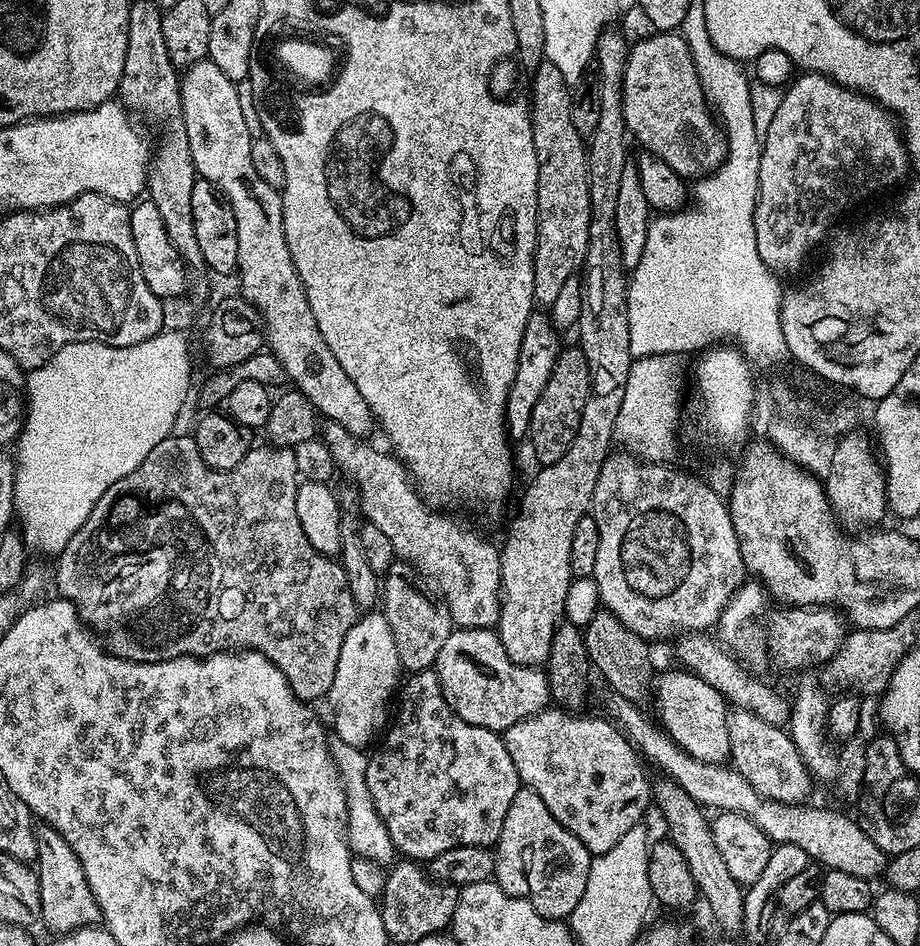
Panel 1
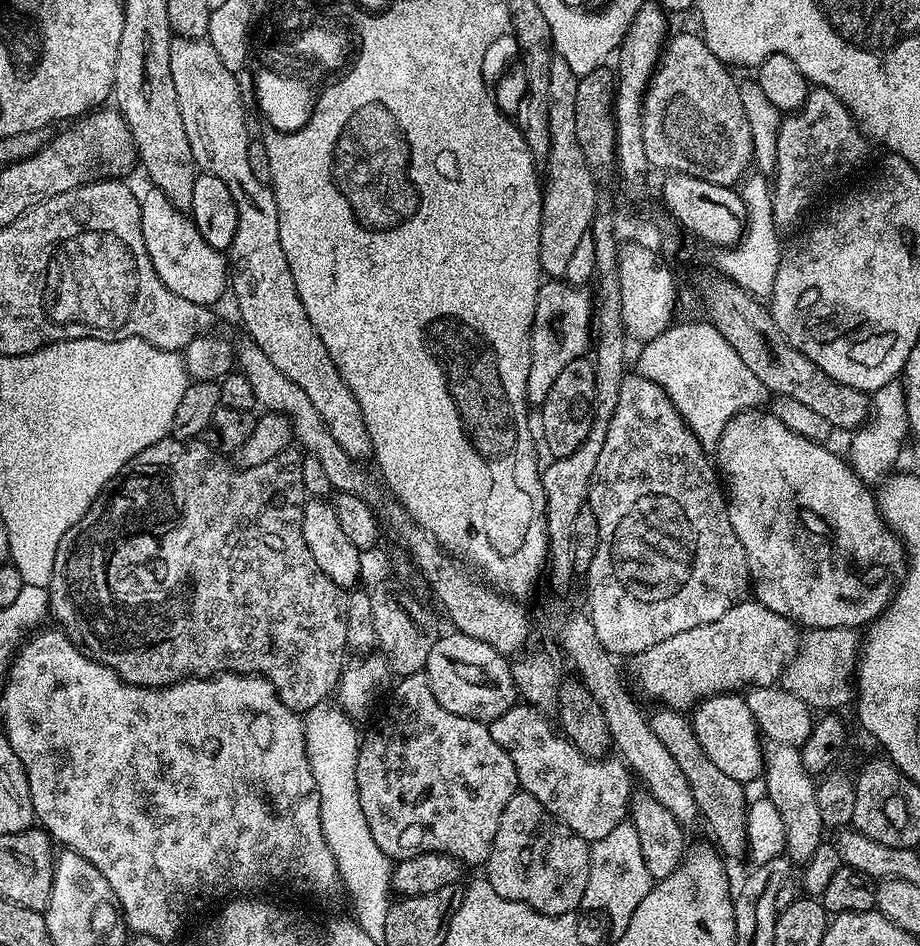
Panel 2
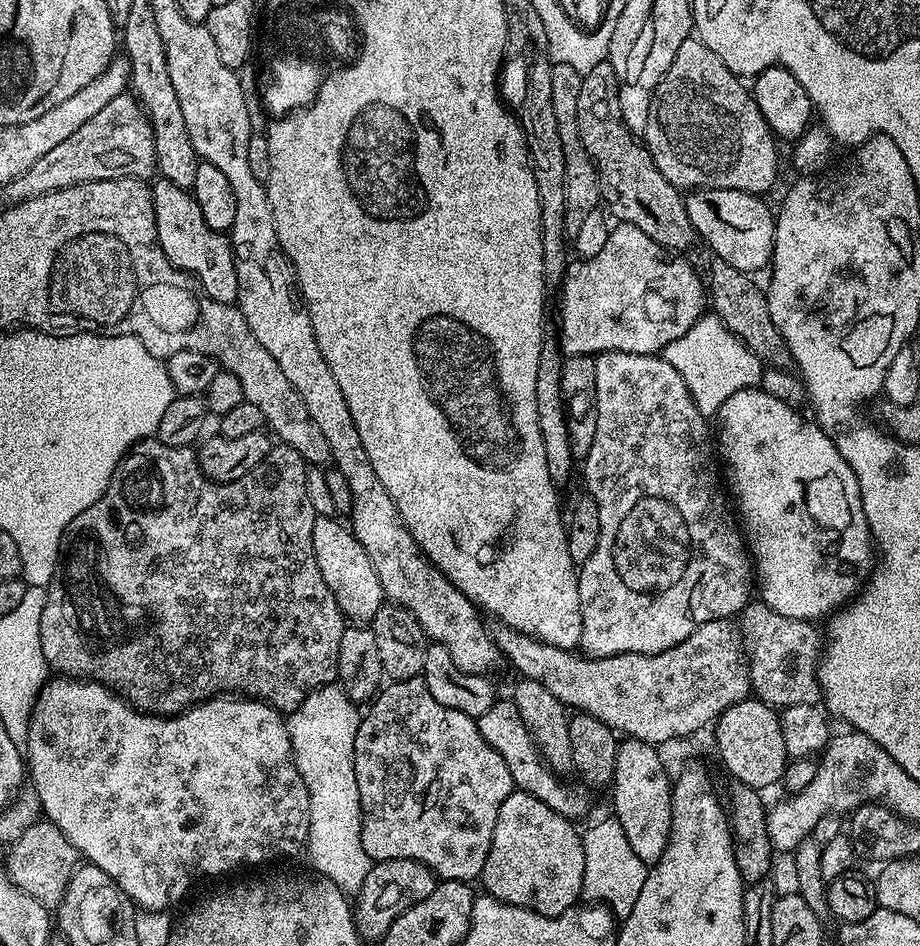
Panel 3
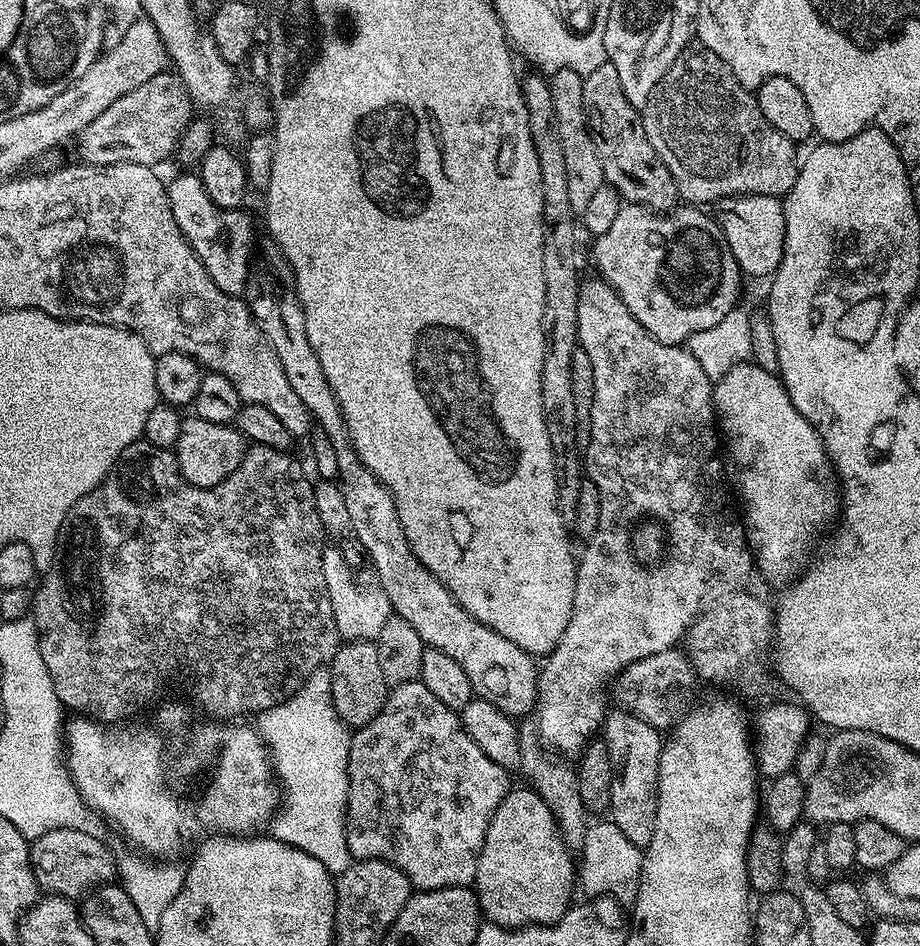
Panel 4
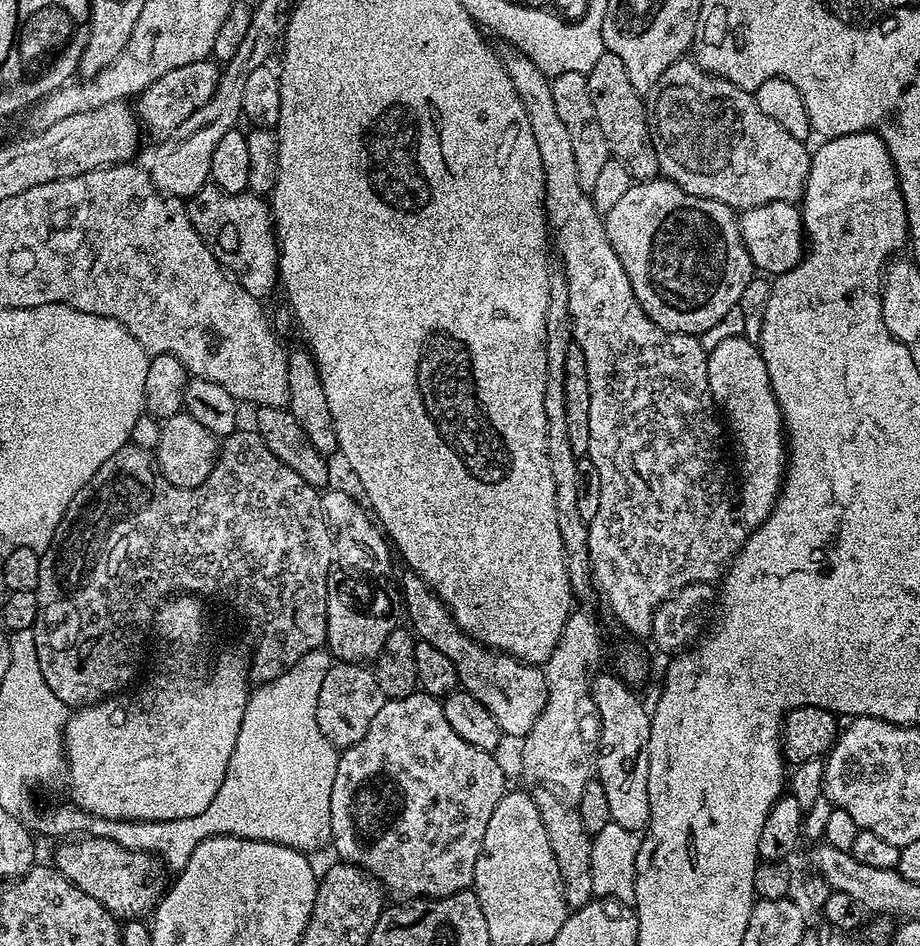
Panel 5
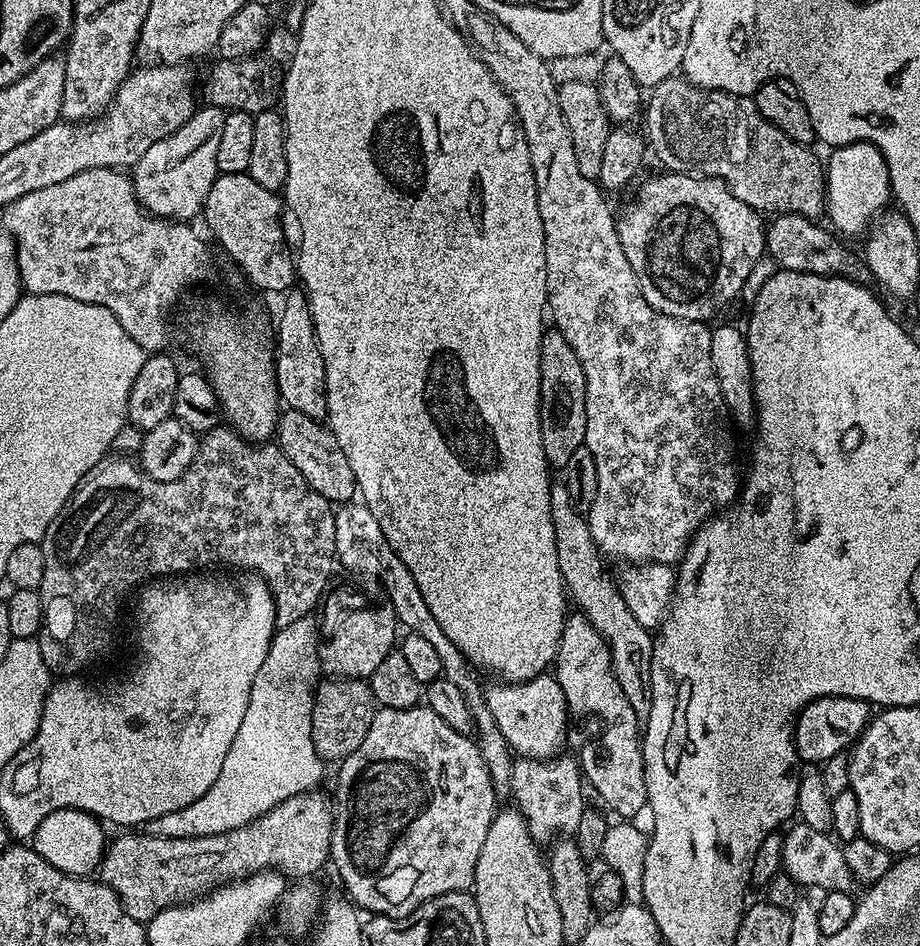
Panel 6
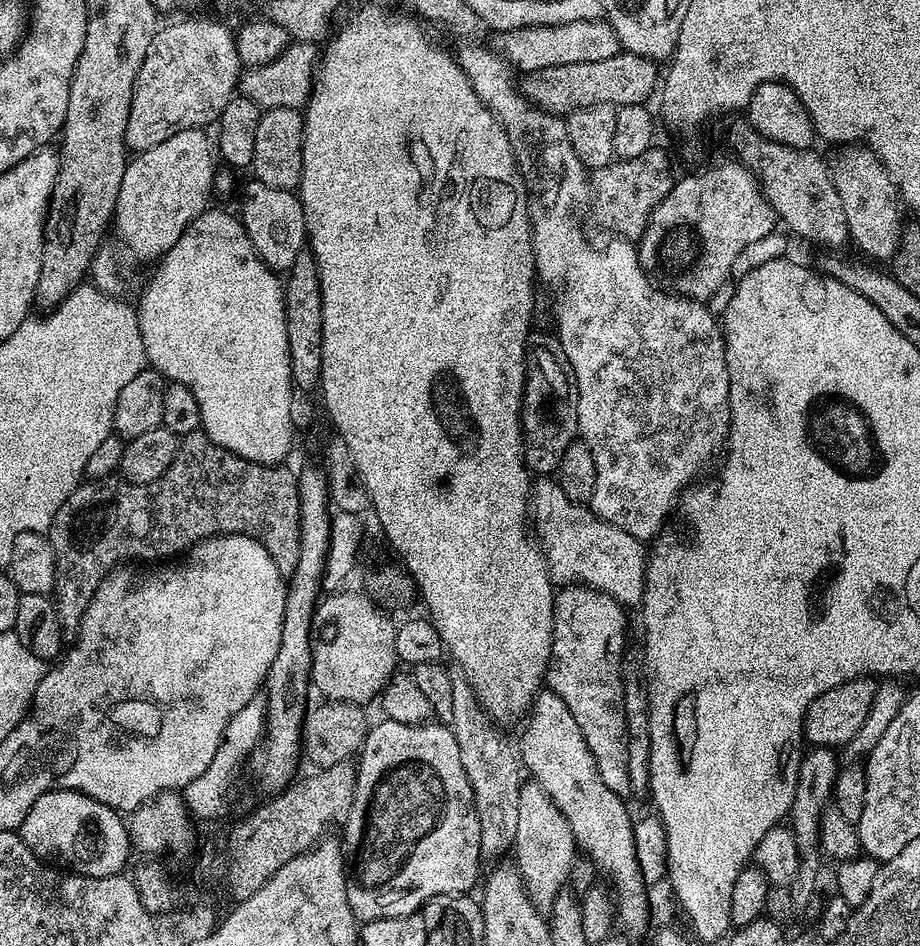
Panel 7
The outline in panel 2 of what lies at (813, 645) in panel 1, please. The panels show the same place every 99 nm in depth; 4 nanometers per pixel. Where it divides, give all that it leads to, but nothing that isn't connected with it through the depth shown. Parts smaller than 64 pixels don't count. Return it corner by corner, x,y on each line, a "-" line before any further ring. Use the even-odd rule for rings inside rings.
743,600
714,622
694,626
694,630
682,630
682,634
674,634
666,642
637,652
631,664
640,675
641,690
657,700
657,705
692,710
706,697
749,687
773,687
796,656
801,639
801,631
792,620
755,600

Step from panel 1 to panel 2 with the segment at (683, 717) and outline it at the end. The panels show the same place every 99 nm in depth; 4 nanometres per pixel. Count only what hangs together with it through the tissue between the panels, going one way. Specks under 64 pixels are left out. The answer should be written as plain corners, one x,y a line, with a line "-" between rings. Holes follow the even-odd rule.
725,694
706,697
691,713
692,729
706,750
706,758
725,774
730,774
738,783
748,786
751,780
759,781
764,775
764,749
760,728
750,712
747,699
740,694

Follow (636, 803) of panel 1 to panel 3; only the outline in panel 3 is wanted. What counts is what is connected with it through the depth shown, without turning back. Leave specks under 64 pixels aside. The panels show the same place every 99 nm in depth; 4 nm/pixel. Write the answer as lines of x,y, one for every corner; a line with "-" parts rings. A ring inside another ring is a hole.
497,699
496,703
492,704
481,716
475,717
475,722
482,738
486,738
486,742
490,742
490,746
494,746
498,754
502,754
502,762
506,762
512,783
519,791
538,798
538,802
546,802
550,810
562,814
567,820
580,822
580,819
588,812
589,789
584,786
567,788
560,781
563,779
548,767
547,762
536,749
530,730
526,722
522,722
522,714
518,714
511,699

